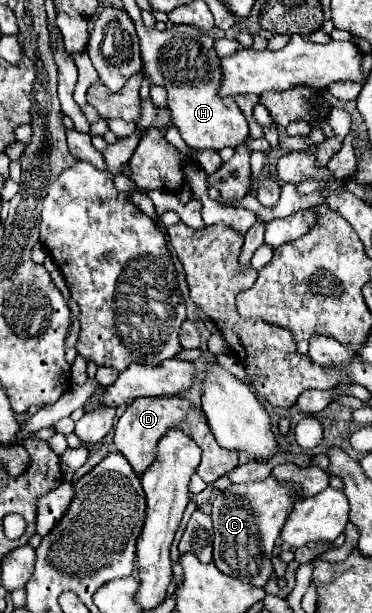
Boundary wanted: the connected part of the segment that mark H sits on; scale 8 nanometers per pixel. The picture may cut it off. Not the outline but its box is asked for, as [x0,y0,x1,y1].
[134,18,248,150]

